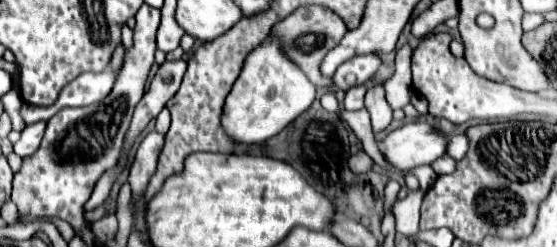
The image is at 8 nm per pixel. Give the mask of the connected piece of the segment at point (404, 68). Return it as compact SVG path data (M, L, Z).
M405 44L395 54L395 74L385 82L389 106L403 108L411 100L411 46Z

